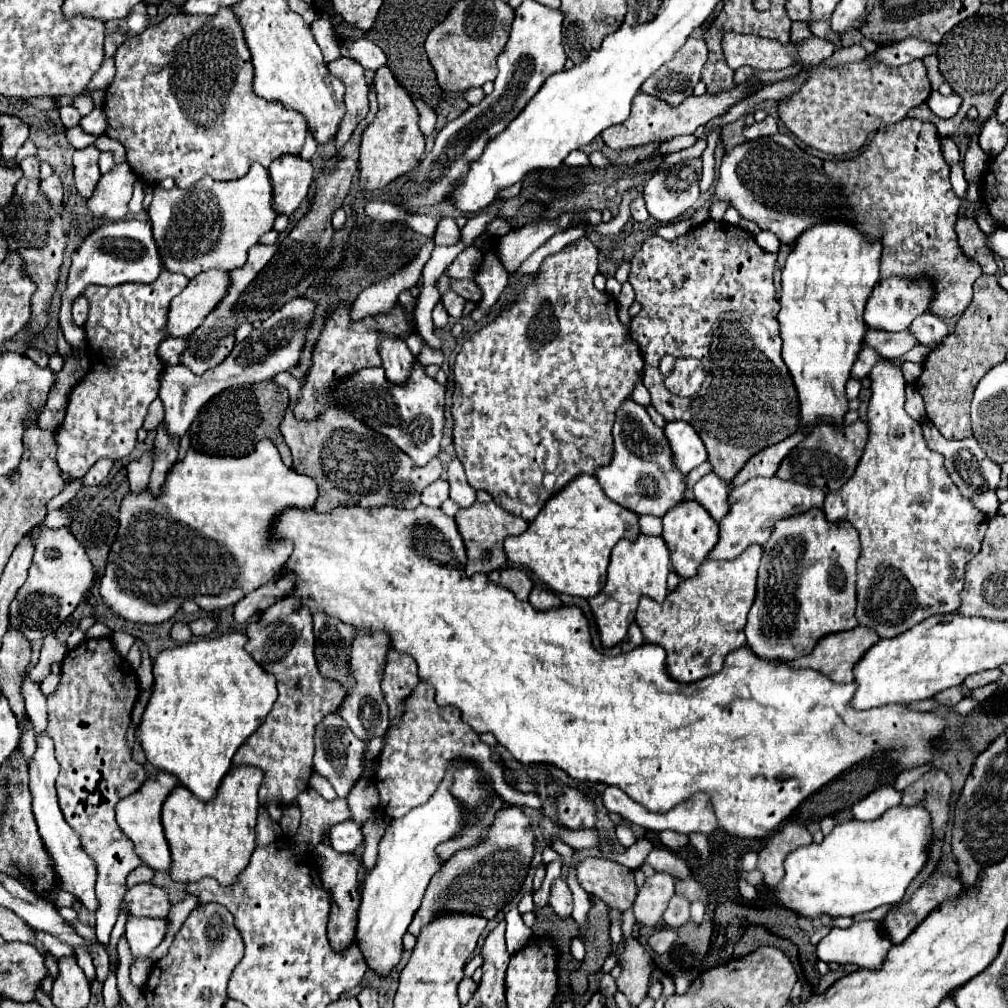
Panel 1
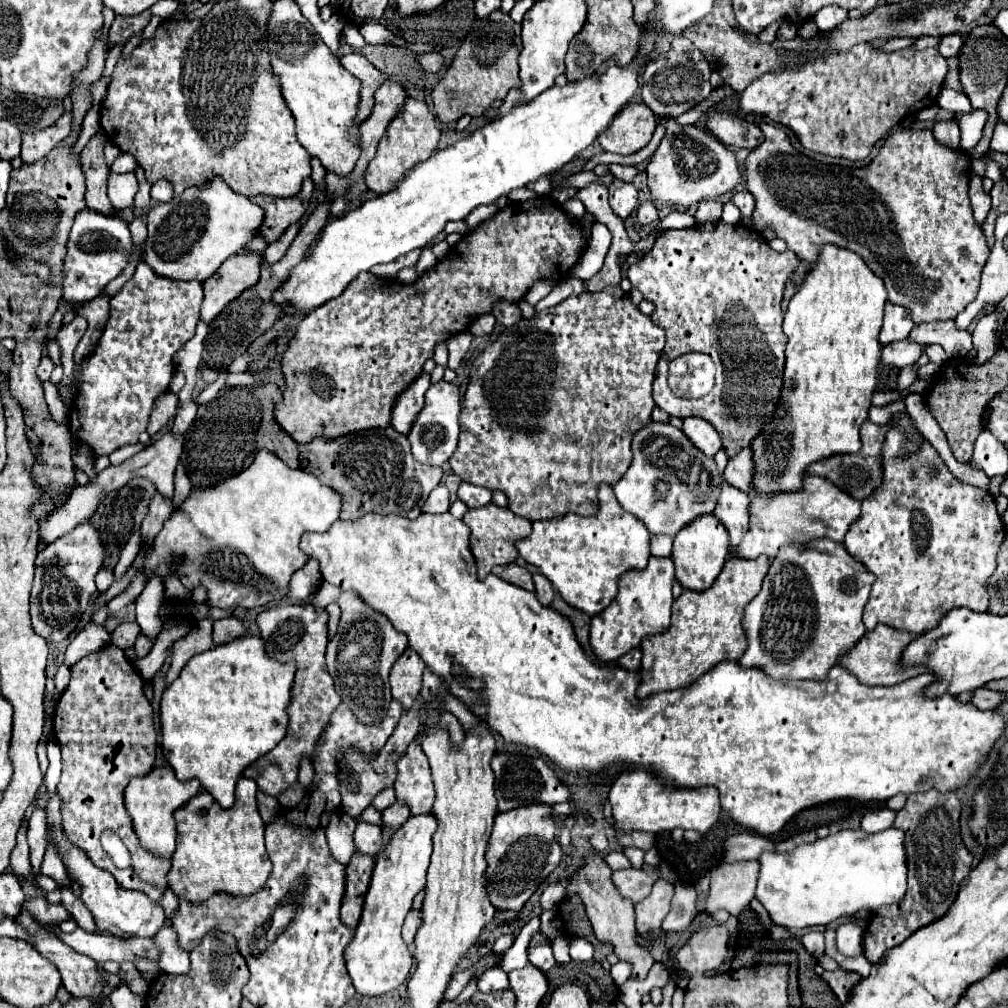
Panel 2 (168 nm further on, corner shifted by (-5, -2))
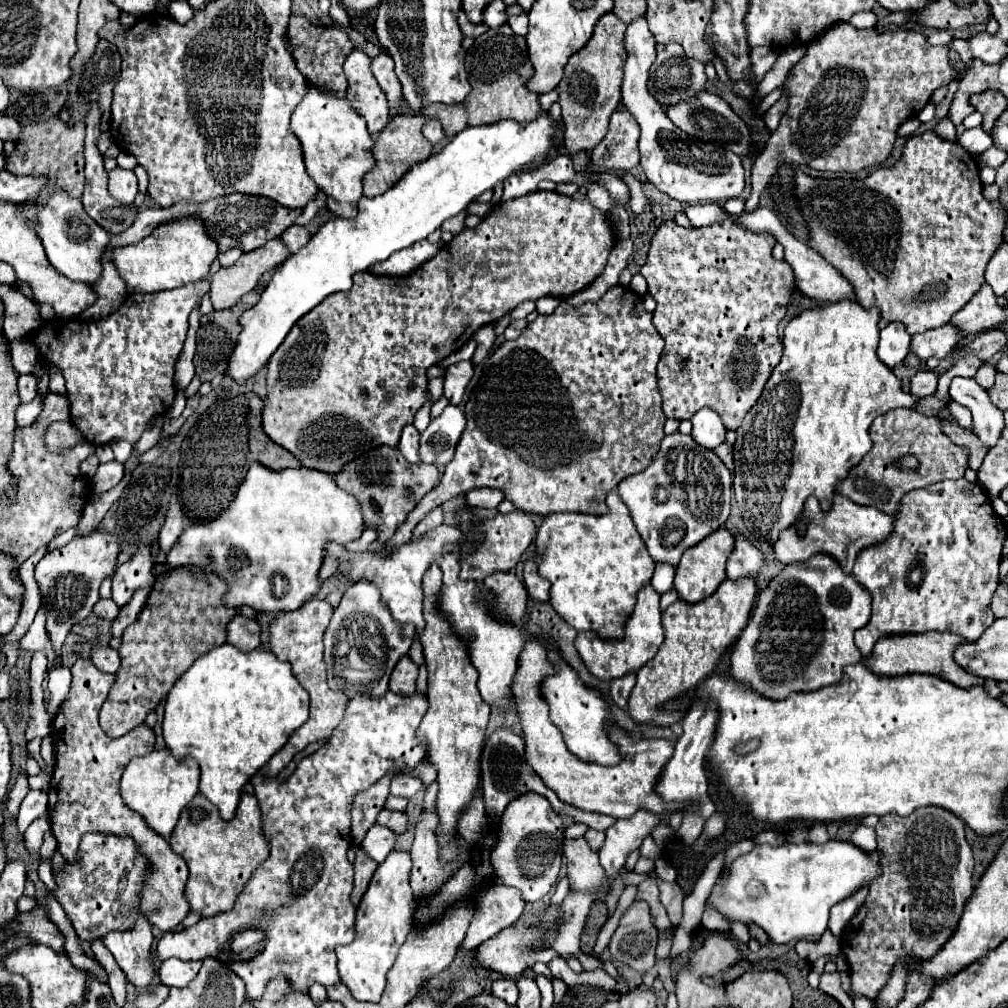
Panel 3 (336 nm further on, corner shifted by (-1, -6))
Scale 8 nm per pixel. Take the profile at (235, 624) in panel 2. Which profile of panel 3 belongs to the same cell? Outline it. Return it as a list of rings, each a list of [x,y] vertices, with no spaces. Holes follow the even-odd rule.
[[[237,615],[227,625],[227,643],[239,647],[243,653],[261,645],[261,625],[257,619],[247,619]]]

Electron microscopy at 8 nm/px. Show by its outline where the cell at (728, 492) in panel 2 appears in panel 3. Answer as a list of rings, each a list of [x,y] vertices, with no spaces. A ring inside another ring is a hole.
[[[735,537],[735,549],[727,561],[727,579],[757,579],[765,565],[765,555],[745,537]]]

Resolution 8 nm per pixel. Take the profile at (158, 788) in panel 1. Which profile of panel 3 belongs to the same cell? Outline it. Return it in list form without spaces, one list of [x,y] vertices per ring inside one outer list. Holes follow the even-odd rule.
[[[169,749],[151,751],[149,755],[131,759],[131,763],[125,767],[125,773],[121,777],[121,795],[123,795],[125,803],[133,811],[143,815],[147,825],[153,831],[157,831],[159,835],[163,835],[165,839],[169,839],[171,831],[175,829],[181,809],[199,791],[197,787],[199,787],[199,765],[197,765],[197,761],[191,761],[189,757],[179,761],[177,757],[171,755]]]

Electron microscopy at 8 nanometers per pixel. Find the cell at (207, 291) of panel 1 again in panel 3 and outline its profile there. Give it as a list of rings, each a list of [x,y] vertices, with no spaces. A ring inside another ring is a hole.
[[[275,237],[271,241],[267,241],[267,245],[253,249],[249,253],[243,253],[239,257],[239,261],[227,269],[219,269],[213,277],[211,277],[211,301],[213,301],[213,309],[221,311],[221,309],[229,309],[233,307],[245,293],[253,291],[261,279],[263,273],[275,269],[277,265],[281,265],[287,257],[291,255],[291,251],[287,249],[287,245],[283,245],[281,237]]]

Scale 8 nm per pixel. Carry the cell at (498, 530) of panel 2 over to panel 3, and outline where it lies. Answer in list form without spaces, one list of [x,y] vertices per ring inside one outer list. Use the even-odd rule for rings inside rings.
[[[513,511],[507,515],[497,515],[495,519],[487,519],[483,523],[483,541],[479,545],[479,549],[467,553],[461,561],[461,579],[471,579],[475,583],[483,583],[483,579],[491,573],[507,573],[511,569],[515,569],[515,565],[519,563],[521,555],[527,551],[527,547],[533,543],[537,533],[535,523],[531,521],[531,517],[523,511]]]

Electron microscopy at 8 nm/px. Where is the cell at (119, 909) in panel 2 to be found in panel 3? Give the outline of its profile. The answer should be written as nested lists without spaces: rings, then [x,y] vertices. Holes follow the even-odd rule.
[[[135,915],[135,927],[131,931],[115,931],[103,937],[103,945],[113,953],[117,965],[125,973],[131,985],[137,989],[147,989],[153,985],[157,975],[155,959],[151,959],[151,925],[145,917]]]

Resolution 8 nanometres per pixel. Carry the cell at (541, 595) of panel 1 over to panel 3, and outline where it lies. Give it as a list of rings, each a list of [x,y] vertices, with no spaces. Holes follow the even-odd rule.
[[[529,557],[525,561],[525,567],[523,567],[523,579],[525,579],[525,585],[527,585],[527,591],[533,599],[537,601],[549,601],[549,581],[545,577],[539,575],[537,571],[537,563],[533,557]]]

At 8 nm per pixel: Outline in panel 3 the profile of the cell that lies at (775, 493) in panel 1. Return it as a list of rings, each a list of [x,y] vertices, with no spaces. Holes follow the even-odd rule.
[[[835,495],[833,507],[827,513],[821,511],[819,501],[815,497],[809,497],[807,505],[805,505],[805,513],[809,519],[807,533],[803,537],[799,537],[795,527],[785,529],[779,537],[779,541],[773,545],[775,559],[787,565],[787,563],[797,563],[797,561],[807,561],[809,557],[817,555],[817,553],[825,553],[829,557],[835,557],[835,561],[841,565],[841,569],[847,575],[851,573],[855,559],[863,549],[881,545],[893,533],[893,521],[895,521],[895,517],[891,517],[891,515],[885,515],[873,507],[857,505],[841,495]]]

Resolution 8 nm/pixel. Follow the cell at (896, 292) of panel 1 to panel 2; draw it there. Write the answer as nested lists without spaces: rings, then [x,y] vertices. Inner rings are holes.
[[[887,301],[885,315],[883,315],[883,327],[879,333],[881,345],[887,345],[899,339],[907,339],[913,325],[915,323],[911,321],[911,313],[907,313],[903,305],[891,305],[891,301]]]

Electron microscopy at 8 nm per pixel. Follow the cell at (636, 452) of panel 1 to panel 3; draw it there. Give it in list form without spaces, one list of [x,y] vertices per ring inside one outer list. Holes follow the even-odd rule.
[[[667,435],[653,463],[645,471],[623,479],[617,491],[657,563],[677,567],[679,557],[689,547],[721,529],[729,519],[731,473],[713,451],[703,449],[691,435]]]

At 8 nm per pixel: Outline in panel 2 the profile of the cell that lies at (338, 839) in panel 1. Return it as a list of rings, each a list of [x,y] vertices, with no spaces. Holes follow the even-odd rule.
[[[357,823],[357,829],[353,833],[353,843],[357,847],[357,853],[373,857],[383,847],[383,829],[371,823]]]

